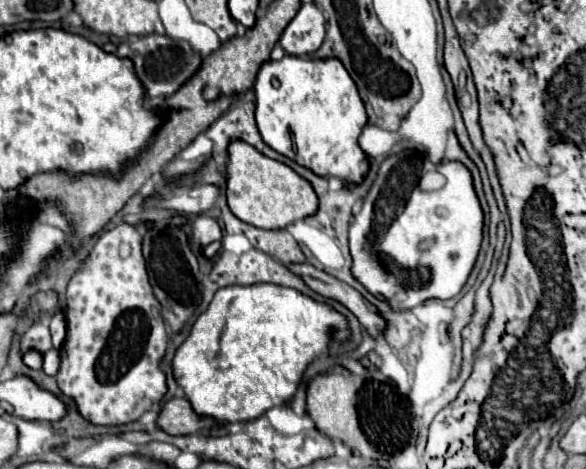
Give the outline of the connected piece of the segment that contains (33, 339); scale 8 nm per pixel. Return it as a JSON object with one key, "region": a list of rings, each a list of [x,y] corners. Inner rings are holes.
{"region":[[[47,323],[31,325],[21,337],[21,353],[25,353],[27,349],[37,349],[37,351],[45,353],[51,347],[53,345],[51,345],[51,333],[49,333],[49,325]]]}

